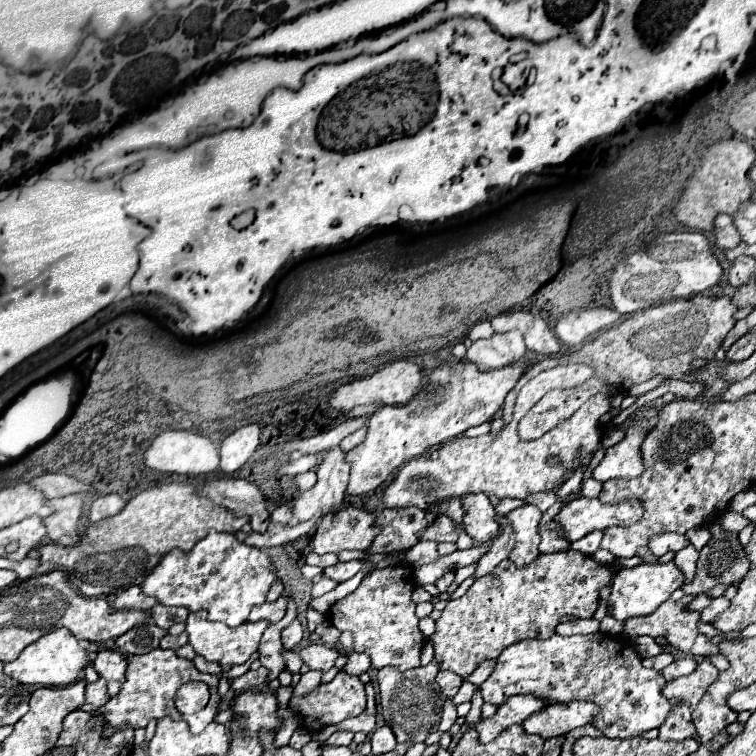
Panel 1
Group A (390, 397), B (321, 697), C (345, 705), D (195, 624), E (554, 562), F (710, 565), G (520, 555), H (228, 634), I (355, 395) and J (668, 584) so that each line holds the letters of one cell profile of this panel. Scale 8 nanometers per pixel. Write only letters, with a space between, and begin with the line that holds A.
A I
B C
D H
E
F
G
J

